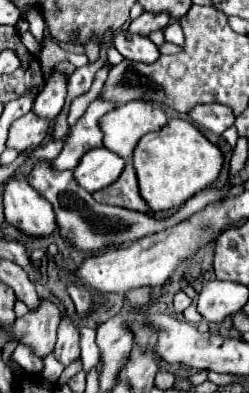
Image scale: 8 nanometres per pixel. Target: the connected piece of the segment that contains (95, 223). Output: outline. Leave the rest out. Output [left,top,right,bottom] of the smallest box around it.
[28,160,232,252]

